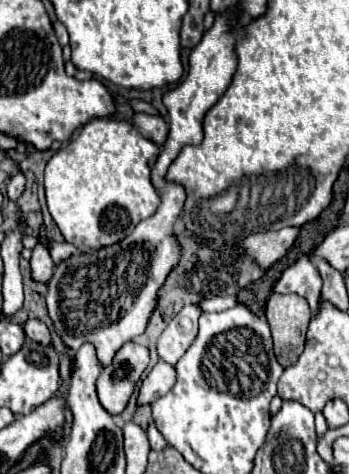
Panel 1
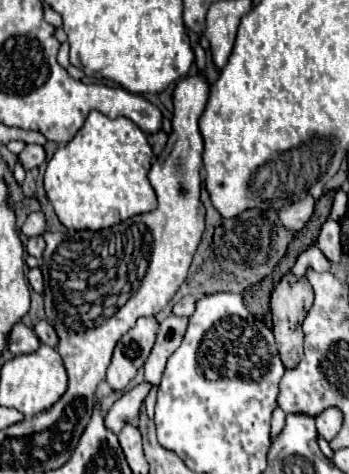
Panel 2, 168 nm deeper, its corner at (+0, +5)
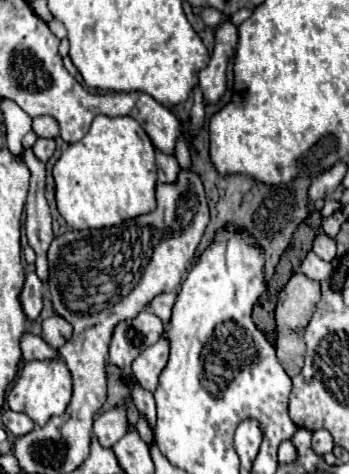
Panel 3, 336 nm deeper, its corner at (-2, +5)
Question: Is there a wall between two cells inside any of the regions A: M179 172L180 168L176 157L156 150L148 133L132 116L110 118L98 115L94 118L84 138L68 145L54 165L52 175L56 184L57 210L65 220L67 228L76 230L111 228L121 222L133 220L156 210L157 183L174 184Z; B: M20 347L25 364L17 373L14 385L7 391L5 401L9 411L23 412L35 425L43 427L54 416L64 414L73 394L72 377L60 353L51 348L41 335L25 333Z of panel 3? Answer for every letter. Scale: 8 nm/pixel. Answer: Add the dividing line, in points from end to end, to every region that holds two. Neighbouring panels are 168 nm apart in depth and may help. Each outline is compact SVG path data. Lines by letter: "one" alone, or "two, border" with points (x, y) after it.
A: two, border (155, 149), (154, 160), (157, 182)
B: two, border (60, 359), (34, 359), (25, 362)

